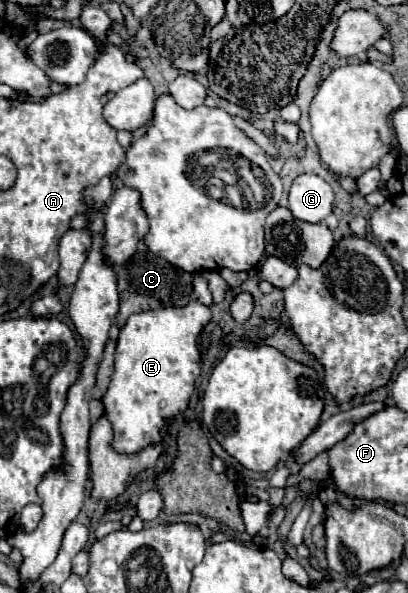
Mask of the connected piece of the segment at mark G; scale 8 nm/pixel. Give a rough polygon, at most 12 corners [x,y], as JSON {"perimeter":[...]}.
{"perimeter":[[300,174],[288,208],[304,222],[324,222],[334,208],[332,186]]}

